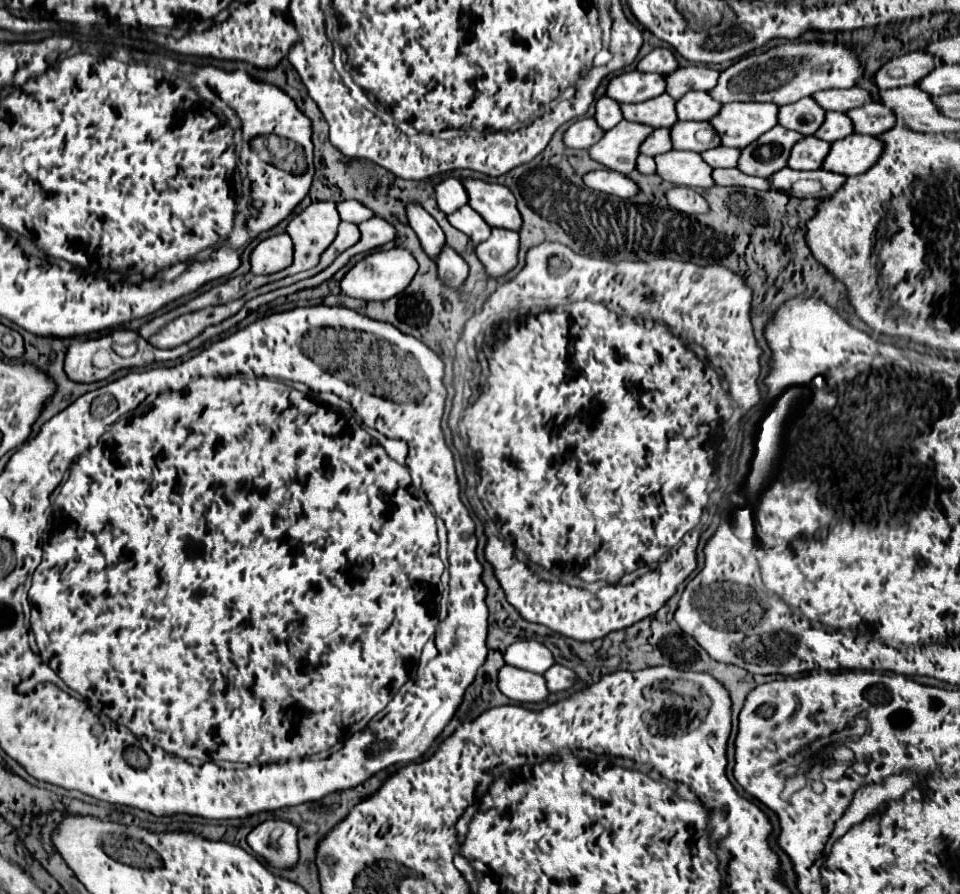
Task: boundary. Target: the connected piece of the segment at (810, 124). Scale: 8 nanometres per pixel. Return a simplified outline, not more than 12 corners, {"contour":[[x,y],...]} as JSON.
{"contour":[[813,98],[779,106],[777,122],[803,136],[825,118]]}

